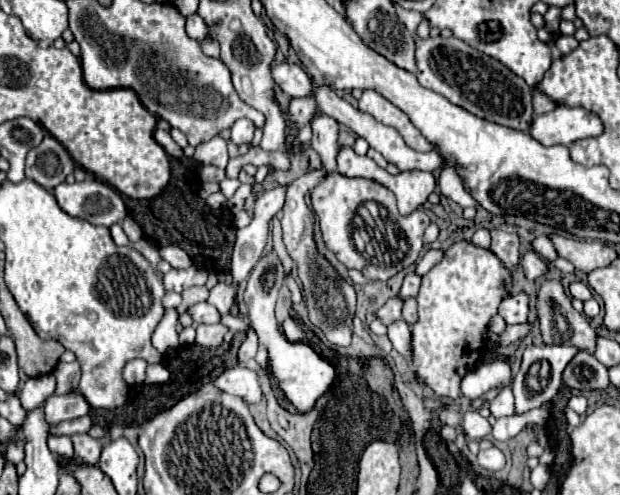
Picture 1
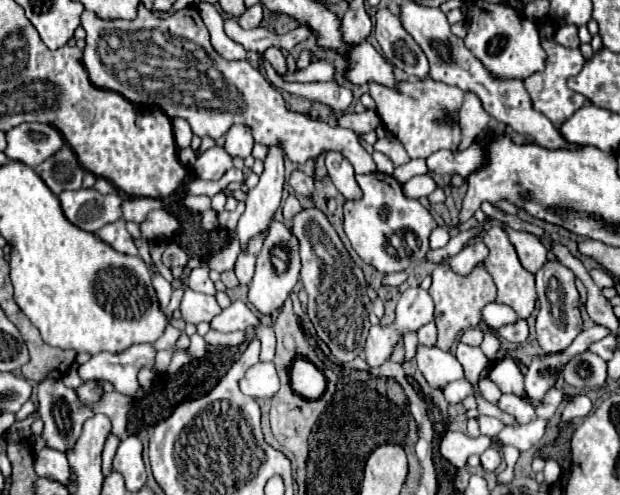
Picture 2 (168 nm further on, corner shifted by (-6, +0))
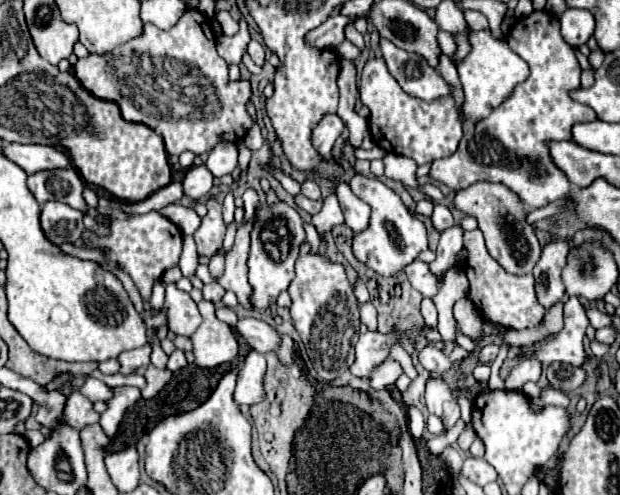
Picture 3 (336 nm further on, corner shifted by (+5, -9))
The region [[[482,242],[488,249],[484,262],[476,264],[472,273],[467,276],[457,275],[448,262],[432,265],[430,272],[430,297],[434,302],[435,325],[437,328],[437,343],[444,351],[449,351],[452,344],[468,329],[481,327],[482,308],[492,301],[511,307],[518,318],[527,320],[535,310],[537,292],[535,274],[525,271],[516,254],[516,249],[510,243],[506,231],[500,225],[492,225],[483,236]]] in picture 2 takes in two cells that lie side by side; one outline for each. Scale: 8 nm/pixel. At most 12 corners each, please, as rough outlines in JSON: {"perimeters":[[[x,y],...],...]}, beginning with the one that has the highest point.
{"perimeters":[[[502,226],[482,242],[495,301],[527,320],[537,302],[535,274],[524,270]],[[483,262],[467,276],[432,265],[435,347],[481,327],[497,289]]]}

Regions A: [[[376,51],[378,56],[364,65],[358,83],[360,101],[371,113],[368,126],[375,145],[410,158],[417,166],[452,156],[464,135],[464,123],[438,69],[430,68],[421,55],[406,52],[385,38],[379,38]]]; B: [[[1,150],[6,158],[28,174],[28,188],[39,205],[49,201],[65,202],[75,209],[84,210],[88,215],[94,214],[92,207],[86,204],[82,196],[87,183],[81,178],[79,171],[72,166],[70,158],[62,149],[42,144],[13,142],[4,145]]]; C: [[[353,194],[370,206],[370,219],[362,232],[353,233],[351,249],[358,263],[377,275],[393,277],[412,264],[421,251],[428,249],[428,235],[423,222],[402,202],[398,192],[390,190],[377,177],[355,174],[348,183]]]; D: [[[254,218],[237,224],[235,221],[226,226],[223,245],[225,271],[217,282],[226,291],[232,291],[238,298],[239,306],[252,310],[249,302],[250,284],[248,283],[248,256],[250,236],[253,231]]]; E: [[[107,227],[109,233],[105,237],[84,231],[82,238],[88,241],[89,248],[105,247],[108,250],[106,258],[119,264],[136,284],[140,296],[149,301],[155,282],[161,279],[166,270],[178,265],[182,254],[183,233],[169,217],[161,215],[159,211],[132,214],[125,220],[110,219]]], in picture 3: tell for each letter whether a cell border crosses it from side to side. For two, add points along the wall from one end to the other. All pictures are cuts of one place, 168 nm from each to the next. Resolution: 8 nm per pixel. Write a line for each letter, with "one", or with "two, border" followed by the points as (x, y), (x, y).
A: two, border (378, 54), (390, 75), (408, 93), (427, 101), (441, 95), (449, 95)
B: two, border (71, 166), (42, 169), (28, 175)
C: one
D: two, border (239, 224), (235, 229), (232, 246), (226, 254)
E: one

